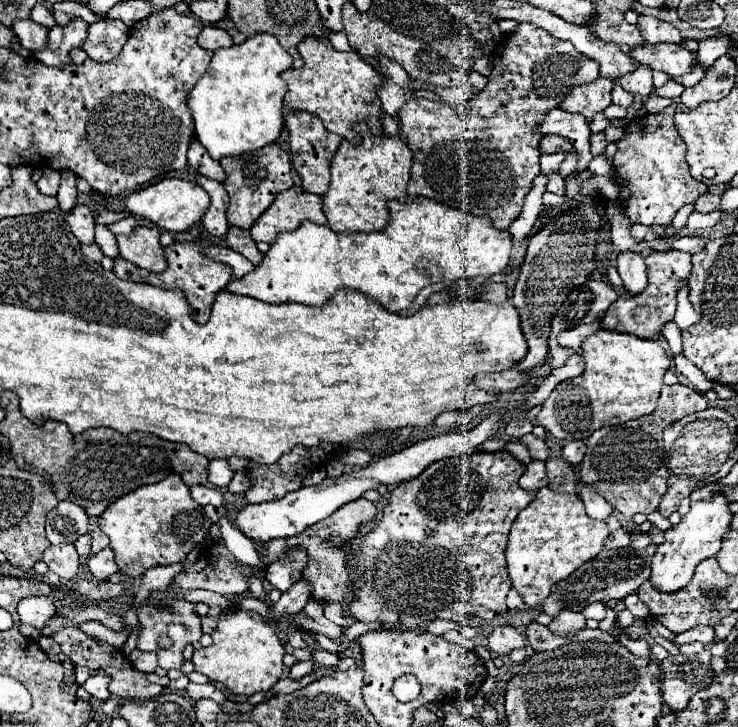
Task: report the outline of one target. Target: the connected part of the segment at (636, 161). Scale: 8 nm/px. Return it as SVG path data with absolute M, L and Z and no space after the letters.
M672 103L662 113L650 115L648 121L628 123L624 127L624 137L618 141L618 151L614 155L616 181L626 205L626 215L632 223L668 225L678 209L696 203L696 199L708 191L704 183L698 183L690 175L690 167L684 159L686 143L674 127L674 111L676 105Z

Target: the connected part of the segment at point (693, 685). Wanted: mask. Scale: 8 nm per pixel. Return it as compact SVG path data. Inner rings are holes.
M704 649L698 655L668 655L662 661L662 699L672 711L682 711L694 693L710 685L714 677L710 657Z

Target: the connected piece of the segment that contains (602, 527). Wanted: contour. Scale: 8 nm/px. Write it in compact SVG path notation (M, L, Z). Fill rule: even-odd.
M548 487L538 489L536 499L518 513L508 535L504 557L510 581L522 595L524 603L536 607L548 597L554 583L566 579L582 563L594 559L602 551L608 535L610 529L606 521L590 519L578 493L554 493Z

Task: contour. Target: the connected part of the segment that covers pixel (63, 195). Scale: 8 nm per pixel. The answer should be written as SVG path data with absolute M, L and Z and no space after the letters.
M62 169L60 175L62 175L62 183L60 183L60 191L56 195L58 207L62 211L70 211L76 205L76 197L78 197L78 191L76 191L78 177L72 171L66 171L66 169Z

